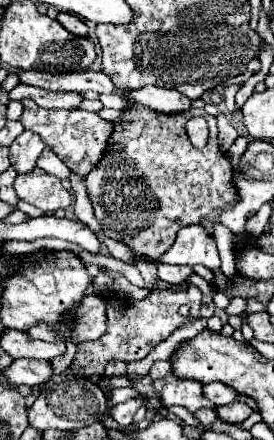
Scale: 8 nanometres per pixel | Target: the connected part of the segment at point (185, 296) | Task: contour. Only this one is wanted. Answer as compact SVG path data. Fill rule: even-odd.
M187 285L183 291L169 291L169 289L151 289L149 295L141 301L129 301L121 311L115 309L113 293L101 293L103 301L107 303L107 331L103 337L97 341L85 341L83 345L77 347L75 359L71 363L71 371L79 377L97 377L99 373L105 371L105 365L109 361L139 361L147 357L147 353L161 341L165 341L173 331L177 331L181 325L187 321L199 319L199 309L201 309L201 299L203 293L195 285ZM181 307L191 307L191 315L181 315Z

